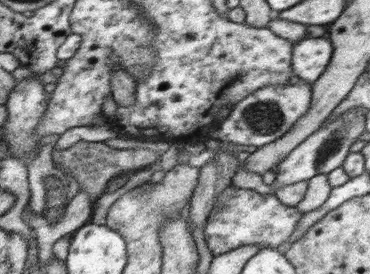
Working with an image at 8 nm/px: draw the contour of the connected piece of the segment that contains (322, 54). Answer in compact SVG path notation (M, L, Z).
M327 36L323 39L300 39L295 42L294 53L291 54L294 74L305 82L317 81L325 73L331 57L333 55Z

